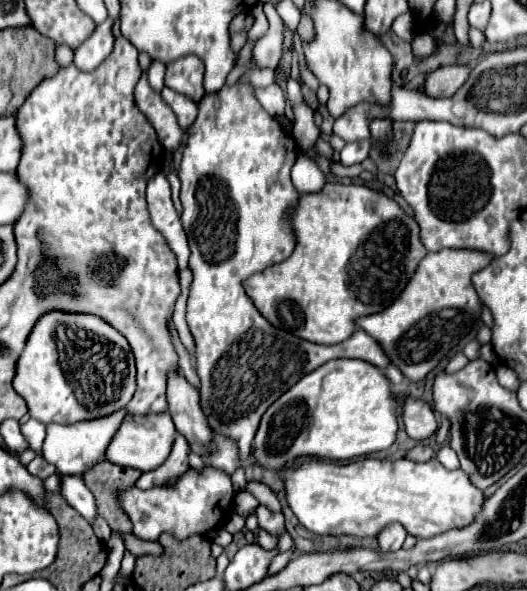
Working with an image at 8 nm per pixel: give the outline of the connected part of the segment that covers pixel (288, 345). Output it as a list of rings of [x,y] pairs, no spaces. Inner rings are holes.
[[[223,86],[219,92],[203,96],[199,102],[199,116],[189,128],[189,134],[191,136],[187,140],[179,170],[183,204],[181,222],[189,238],[189,268],[193,270],[193,284],[187,300],[187,324],[195,340],[195,372],[201,380],[199,396],[207,424],[213,434],[227,436],[237,444],[239,458],[243,462],[251,452],[251,440],[267,406],[271,406],[305,374],[335,358],[357,358],[377,368],[387,368],[389,360],[379,344],[375,344],[375,340],[361,330],[355,330],[351,338],[343,340],[341,344],[331,346],[313,344],[279,330],[257,312],[243,290],[241,282],[245,278],[291,256],[295,240],[289,228],[287,208],[291,204],[295,206],[299,198],[299,192],[293,188],[289,176],[291,166],[297,160],[297,144],[293,138],[281,132],[277,120],[269,116],[255,100],[253,86]]]

